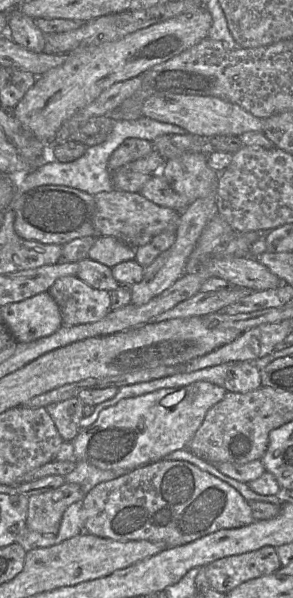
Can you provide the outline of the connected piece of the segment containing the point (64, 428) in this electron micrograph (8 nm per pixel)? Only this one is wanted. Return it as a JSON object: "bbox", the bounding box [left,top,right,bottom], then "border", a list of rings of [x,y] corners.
{"bbox":[45,397,84,441],"border":[[[77,397],[48,405],[45,409],[64,441],[73,441],[84,418],[84,403]]]}

